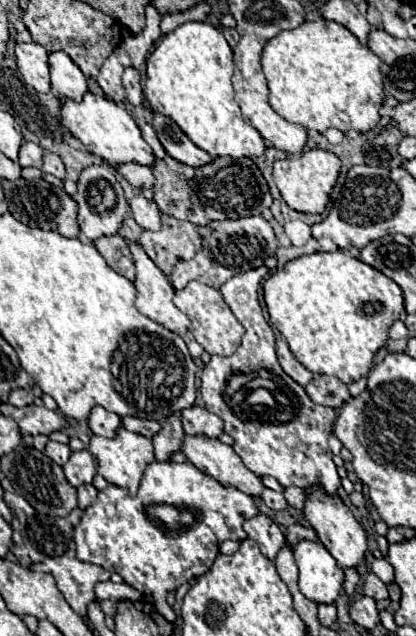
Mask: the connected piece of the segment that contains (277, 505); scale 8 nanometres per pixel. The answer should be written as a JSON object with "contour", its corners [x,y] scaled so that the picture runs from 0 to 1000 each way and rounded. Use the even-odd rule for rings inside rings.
{"contour":[[[637,769],[637,772],[632,772],[632,788],[637,788],[637,794],[642,794],[647,800],[656,800],[656,803],[685,803],[685,800],[690,800],[690,788],[685,788],[680,775]]]}

